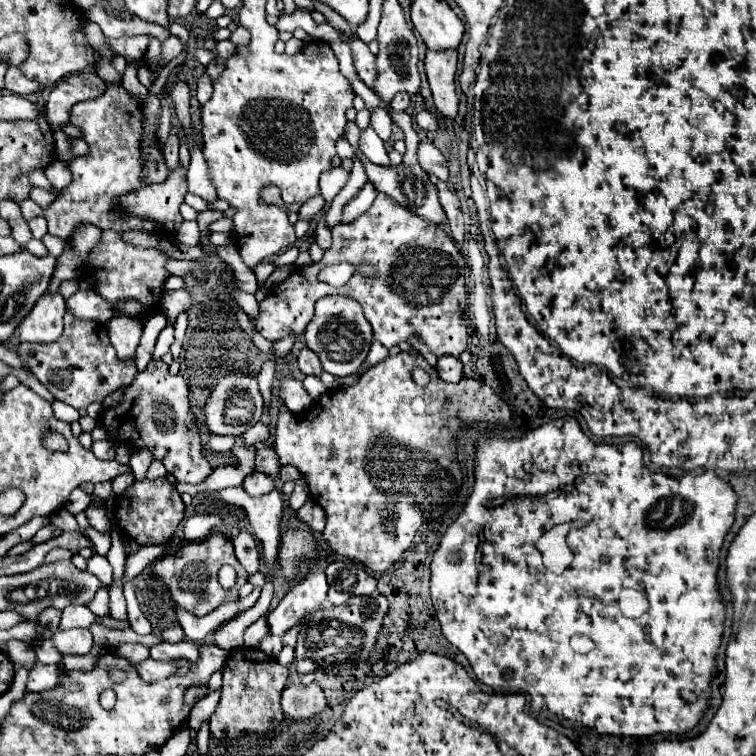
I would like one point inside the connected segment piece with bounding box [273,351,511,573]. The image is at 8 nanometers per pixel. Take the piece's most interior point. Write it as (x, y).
(384, 447)

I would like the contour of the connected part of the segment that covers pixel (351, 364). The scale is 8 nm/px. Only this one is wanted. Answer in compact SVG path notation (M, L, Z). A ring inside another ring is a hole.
M329 295L317 301L315 317L305 329L305 343L321 359L321 365L327 373L335 377L347 377L357 373L367 357L371 341L373 341L371 323L367 323L363 309L355 299L343 295Z

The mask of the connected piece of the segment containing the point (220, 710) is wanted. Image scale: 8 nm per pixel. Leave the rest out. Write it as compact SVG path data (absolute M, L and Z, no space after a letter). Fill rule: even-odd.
M259 649L231 651L223 667L223 693L221 701L211 715L211 735L217 739L235 737L241 731L265 733L275 729L283 721L281 691L287 683L287 667L279 665L273 657L267 657Z

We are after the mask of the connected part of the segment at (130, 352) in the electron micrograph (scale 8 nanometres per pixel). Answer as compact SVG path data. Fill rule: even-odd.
M113 317L107 323L107 331L109 331L109 339L113 343L113 347L117 349L121 359L131 359L135 355L135 349L139 345L139 337L141 337L141 327L139 323L135 323L135 317Z

